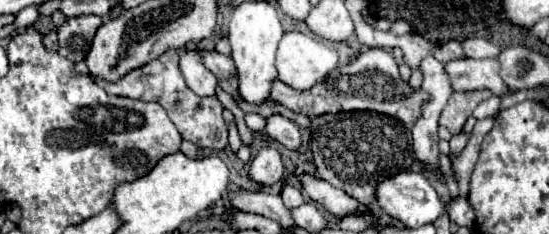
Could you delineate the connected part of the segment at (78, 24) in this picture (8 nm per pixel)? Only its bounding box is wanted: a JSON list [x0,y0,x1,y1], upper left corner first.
[59,16,103,62]

